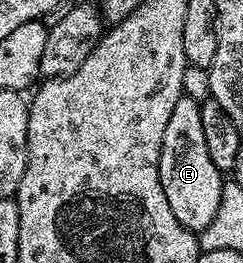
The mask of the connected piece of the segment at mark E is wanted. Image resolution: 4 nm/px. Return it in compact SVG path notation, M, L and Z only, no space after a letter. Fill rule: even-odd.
M184 95L172 107L172 116L168 119L168 127L164 127L164 143L160 151L160 187L164 187L164 196L168 199L168 207L172 207L172 215L186 229L201 231L212 223L216 215L216 207L220 207L220 195L224 180L223 170L208 159L208 143L204 143L204 126L200 123L201 104L193 101L190 95Z

